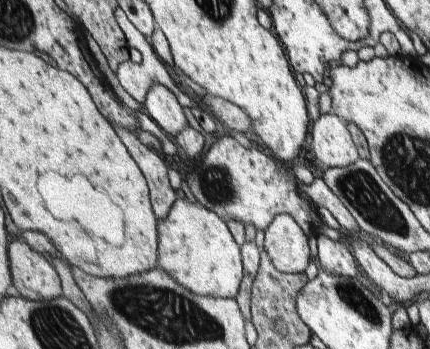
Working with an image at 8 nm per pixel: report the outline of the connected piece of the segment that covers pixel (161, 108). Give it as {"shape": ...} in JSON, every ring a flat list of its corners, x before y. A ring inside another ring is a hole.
{"shape":[[155,84,148,91,143,105,146,113,167,136,176,137,189,127,189,121,177,97,162,85]]}

